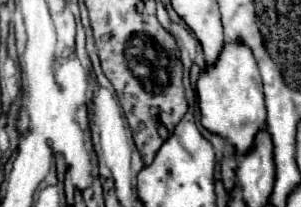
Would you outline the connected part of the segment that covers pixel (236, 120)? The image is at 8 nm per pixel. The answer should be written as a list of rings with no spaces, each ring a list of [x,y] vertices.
[[[225,43],[215,65],[207,67],[201,73],[197,81],[197,97],[199,97],[201,125],[209,133],[215,133],[231,141],[237,153],[247,155],[247,147],[251,147],[251,139],[255,139],[255,131],[267,125],[263,85],[251,49],[241,43]]]

